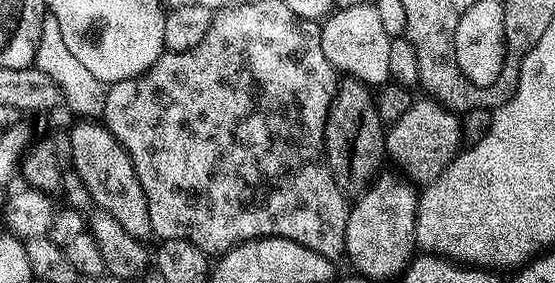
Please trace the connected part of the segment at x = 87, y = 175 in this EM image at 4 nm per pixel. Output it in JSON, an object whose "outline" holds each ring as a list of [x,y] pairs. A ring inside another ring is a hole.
{"outline":[[[92,118],[76,122],[67,137],[72,147],[70,163],[76,167],[76,176],[84,183],[85,190],[92,195],[93,205],[106,210],[106,214],[111,214],[113,218],[118,218],[122,230],[126,230],[130,238],[151,241],[154,233],[148,199],[142,190],[142,182],[138,182],[134,162],[130,162],[130,154],[126,154],[118,138],[114,138],[114,134],[104,123]]]}

